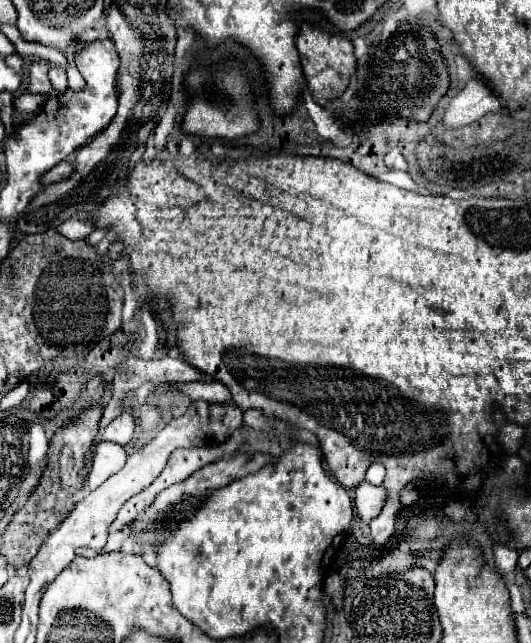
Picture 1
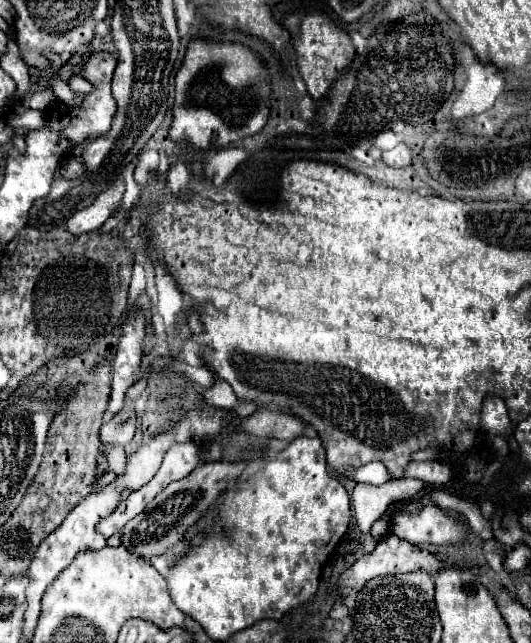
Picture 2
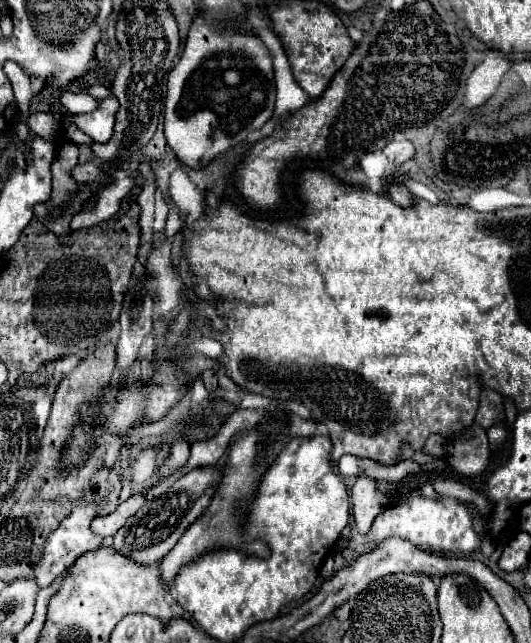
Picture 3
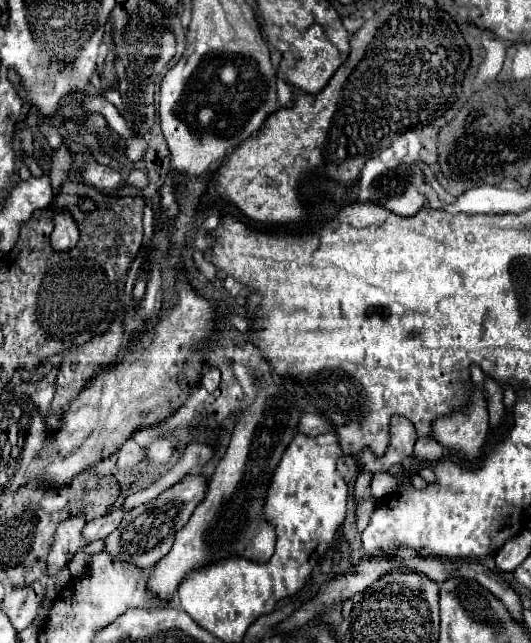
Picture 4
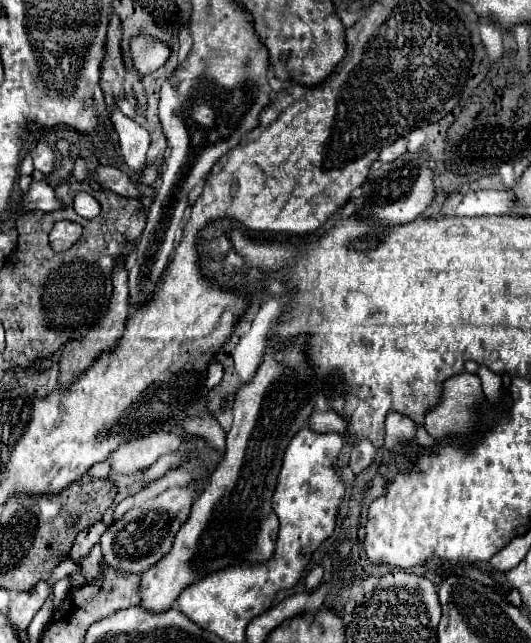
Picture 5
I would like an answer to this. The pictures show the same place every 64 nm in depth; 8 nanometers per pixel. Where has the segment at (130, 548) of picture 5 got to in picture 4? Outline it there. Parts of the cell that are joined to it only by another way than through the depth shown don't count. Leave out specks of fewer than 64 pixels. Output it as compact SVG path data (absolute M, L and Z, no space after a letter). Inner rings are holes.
M186 476L182 482L164 490L158 498L148 504L142 504L124 514L118 528L104 538L104 550L122 562L128 562L144 572L148 572L162 556L166 556L172 548L174 534L188 522L194 508L200 504L206 494L206 480L202 476Z

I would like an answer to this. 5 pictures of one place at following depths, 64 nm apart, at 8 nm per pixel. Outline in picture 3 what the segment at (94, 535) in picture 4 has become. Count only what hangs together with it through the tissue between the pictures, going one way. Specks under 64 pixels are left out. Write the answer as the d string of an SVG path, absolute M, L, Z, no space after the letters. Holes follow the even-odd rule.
M136 492L126 502L120 502L112 514L94 518L90 524L90 530L98 536L114 536L114 532L118 532L118 528L122 528L128 516L134 514L142 504L144 504L144 492Z

